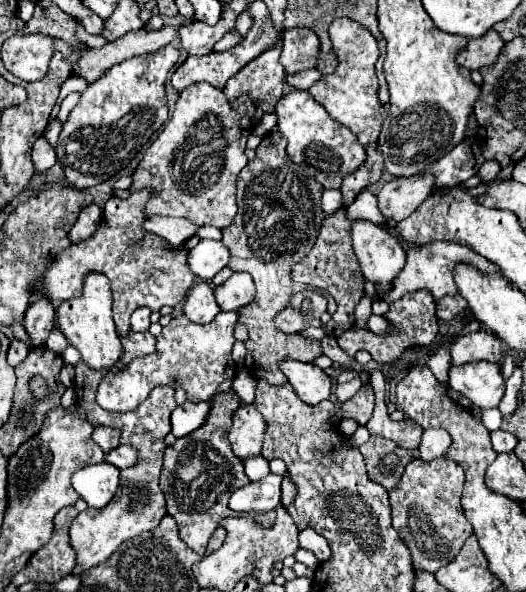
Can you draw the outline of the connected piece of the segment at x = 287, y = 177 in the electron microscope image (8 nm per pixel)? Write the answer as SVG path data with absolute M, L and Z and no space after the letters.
M274 128L264 136L264 142L256 148L256 158L240 172L236 180L238 214L232 224L222 230L222 242L230 250L230 270L248 272L256 284L252 304L238 310L238 320L246 324L250 338L246 344L246 368L252 374L266 378L270 384L286 384L284 374L278 370L280 360L312 362L322 354L318 340L306 340L300 334L284 334L274 326L274 316L290 304L292 292L306 292L306 286L290 280L290 270L300 262L314 246L324 212L320 198L324 186L306 176L306 172L292 164L286 154L284 136Z

